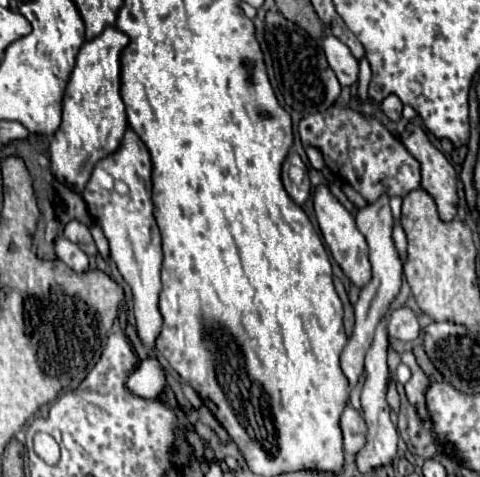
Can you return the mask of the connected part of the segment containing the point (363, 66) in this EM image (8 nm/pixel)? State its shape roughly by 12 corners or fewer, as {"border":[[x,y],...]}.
{"border":[[359,59],[359,97],[367,99],[369,63]]}

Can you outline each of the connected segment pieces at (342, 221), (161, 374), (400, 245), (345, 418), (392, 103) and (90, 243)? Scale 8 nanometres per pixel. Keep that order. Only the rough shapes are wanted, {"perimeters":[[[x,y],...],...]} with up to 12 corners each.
{"perimeters":[[[329,193],[313,203],[323,239],[341,271],[363,289],[371,281],[367,241]],[[151,353],[127,387],[145,399],[165,393],[165,371]],[[401,225],[393,229],[393,243],[401,261],[407,259],[407,237]],[[353,407],[341,415],[345,451],[357,455],[367,441],[365,419]],[[389,95],[381,101],[383,113],[391,121],[401,119],[403,103],[397,95]],[[69,221],[63,235],[87,255],[97,255],[89,227]]]}

